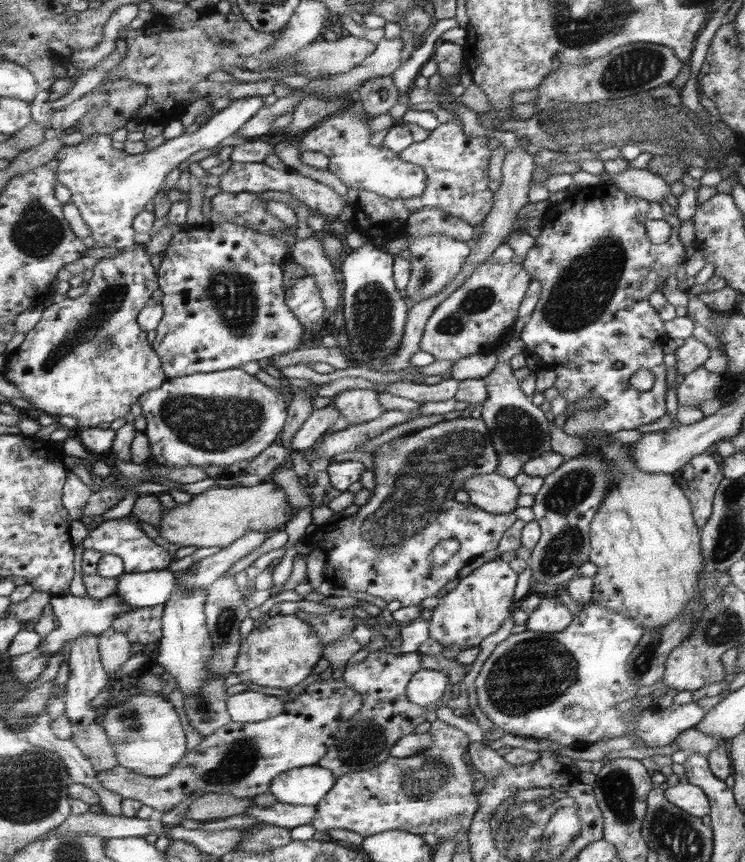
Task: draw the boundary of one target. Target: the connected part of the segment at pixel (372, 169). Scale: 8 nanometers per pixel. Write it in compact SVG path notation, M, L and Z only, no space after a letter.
M345 110L340 114L336 114L323 120L318 127L306 132L304 135L297 139L300 150L311 150L311 152L321 152L329 159L328 170L336 175L342 183L347 187L368 190L370 192L377 193L378 195L396 199L396 198L420 198L426 190L426 173L422 167L406 163L400 159L398 153L390 151L390 149L384 147L372 147L369 144L370 138L373 135L368 127L368 121L372 116L362 116L360 112L352 112L351 110Z

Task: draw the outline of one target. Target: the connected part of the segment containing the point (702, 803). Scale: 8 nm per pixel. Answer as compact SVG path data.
M679 782L675 786L665 788L664 796L668 802L692 816L702 818L710 812L708 795L695 784Z

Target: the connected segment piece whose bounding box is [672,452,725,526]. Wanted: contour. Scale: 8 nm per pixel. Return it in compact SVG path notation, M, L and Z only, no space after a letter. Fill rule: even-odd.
M708 452L693 457L688 464L672 475L689 497L693 507L693 517L698 525L704 526L713 509L713 498L725 477L719 463Z

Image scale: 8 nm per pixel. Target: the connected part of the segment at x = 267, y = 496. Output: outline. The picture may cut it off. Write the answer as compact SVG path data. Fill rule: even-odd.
M265 480L251 487L212 486L202 493L193 495L190 503L177 504L174 509L166 509L162 505L165 513L162 515L160 526L156 529L169 542L180 546L198 548L219 546L223 549L251 530L265 530L269 534L283 529L291 520L291 514L296 511L296 508L290 504L286 491L272 480Z

